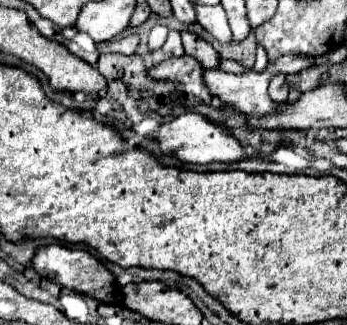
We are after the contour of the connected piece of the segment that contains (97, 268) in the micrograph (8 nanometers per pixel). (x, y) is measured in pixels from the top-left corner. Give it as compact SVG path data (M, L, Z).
M48 245L48 247L38 247L34 251L34 257L30 261L30 267L44 279L52 281L52 283L58 283L66 289L72 289L72 291L78 291L78 293L84 293L88 297L94 297L102 303L118 303L120 301L120 293L116 293L114 289L114 281L116 277L98 261L94 259L88 251L82 251L82 249L66 249L62 245Z

